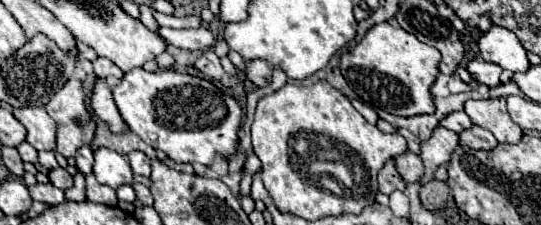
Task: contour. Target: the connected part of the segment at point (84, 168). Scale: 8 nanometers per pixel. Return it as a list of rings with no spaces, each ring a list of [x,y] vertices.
[[[82,147],[76,155],[76,169],[82,175],[90,175],[92,173],[92,165],[94,165],[94,157],[92,157],[92,149],[90,147]]]

